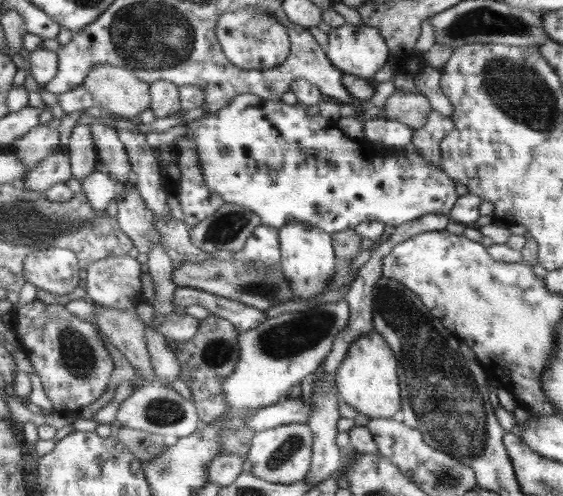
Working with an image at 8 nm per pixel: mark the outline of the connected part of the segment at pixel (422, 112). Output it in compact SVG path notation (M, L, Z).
M396 90L392 96L387 98L382 115L396 119L417 131L424 126L432 110L426 96Z

